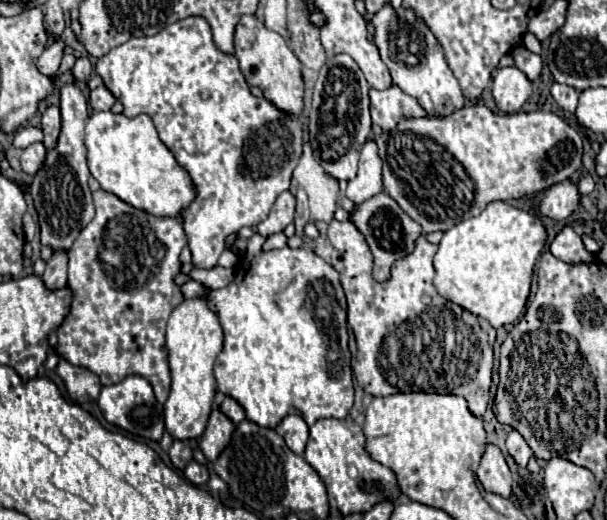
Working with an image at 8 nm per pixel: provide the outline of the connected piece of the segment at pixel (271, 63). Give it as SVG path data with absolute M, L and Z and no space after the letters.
M242 16L242 20L236 26L234 46L236 46L236 58L240 62L240 70L246 78L246 82L250 86L262 88L264 98L270 100L278 110L298 118L300 112L304 110L302 64L290 50L288 42L280 34L268 30L254 16Z

